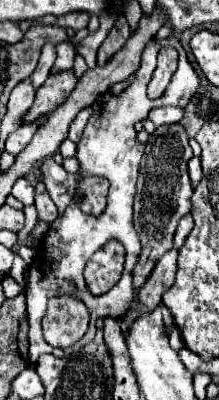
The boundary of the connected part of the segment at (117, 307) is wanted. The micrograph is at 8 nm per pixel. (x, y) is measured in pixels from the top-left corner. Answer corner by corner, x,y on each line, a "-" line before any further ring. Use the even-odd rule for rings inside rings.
164,38
160,42
150,40
142,52
142,64
140,68
128,78
122,80
118,84
114,84
106,94
102,94
94,104
92,104
92,116
84,128
84,134
78,142
78,154
76,158
80,160
80,176
90,176
90,174
100,174
104,178
110,180
110,194
108,194
108,206
100,216
90,216
81,211
76,204
70,204
66,208
66,212
62,216
58,216
52,224
50,230
46,232
46,236
42,238
40,250
36,254
36,262
34,262
34,270
36,274
32,274
28,290
26,290
26,300
28,300
28,324
30,324
30,362
36,362
40,354
48,352
54,356
68,356
74,352
74,346
70,346
68,350
60,350
60,348
52,348
44,336
42,336
42,318
44,312
48,308
48,300
50,296
58,296
58,294
70,294
70,296
78,296
78,300
82,300
90,312
90,328
86,332
86,336
78,342
80,346
88,344
94,338
96,326
94,322
98,318
118,318
122,316
128,308
130,308
130,300
132,300
132,268
140,256
140,240
136,236
134,230
134,220
132,220
132,200
134,200
134,192
136,192
136,178
138,178
138,168
140,168
140,158
144,154
144,146
136,140
136,132
126,132
132,130
136,122
146,120
148,112
152,108
158,106
180,106
184,108
188,104
188,100
192,98
192,94
196,92
200,84
198,74
194,72
194,68
190,66
186,52
180,44
178,38
-
172,46
178,50
178,70
172,76
172,82
168,84
166,92
162,94
162,98
158,100
150,100
146,94
146,86
152,78
152,72
156,68
156,56
158,50
-
106,240
118,240
124,244
126,248
126,262
124,262
124,272
118,280
118,284
114,288
110,288
110,292
102,294
102,296
90,296
86,284
84,284
84,266
86,260
90,260
90,256
102,248
102,244
106,244

